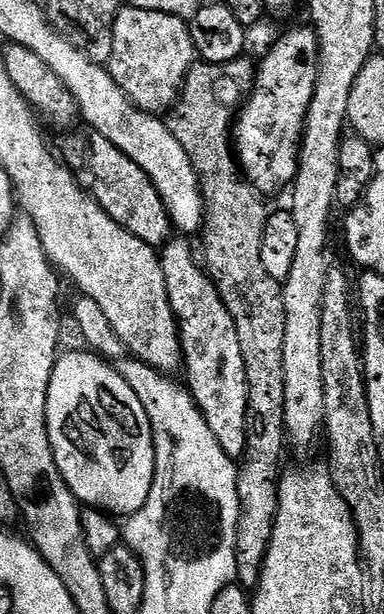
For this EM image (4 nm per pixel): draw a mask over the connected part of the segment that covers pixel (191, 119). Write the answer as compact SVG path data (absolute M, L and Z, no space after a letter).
M240 57L236 61L225 62L220 65L212 65L201 60L195 61L190 67L189 73L180 88L180 100L173 108L172 112L167 113L166 123L169 130L174 136L180 140L181 146L186 149L188 156L194 161L194 168L200 175L202 184L202 197L206 199L206 221L200 231L202 242L206 245L206 262L204 258L204 266L211 278L214 279L219 292L222 294L224 304L228 308L228 312L232 312L232 320L236 324L236 332L240 336L240 352L244 352L244 368L248 372L248 422L246 428L246 452L238 466L238 495L240 496L240 516L236 520L236 582L237 585L243 588L257 587L262 569L264 568L264 560L268 552L268 544L272 540L272 528L276 524L276 512L278 511L278 484L282 481L284 467L282 467L282 449L287 449L288 439L286 436L286 425L284 424L284 300L282 299L283 283L272 280L272 276L268 276L264 272L264 268L260 264L260 244L264 236L264 224L268 207L265 206L263 195L259 194L249 182L246 181L237 161L232 160L234 149L231 140L232 123L234 120L234 110L230 107L237 107L243 96L249 95L253 90L254 75L256 73L255 63L248 61L247 57Z

